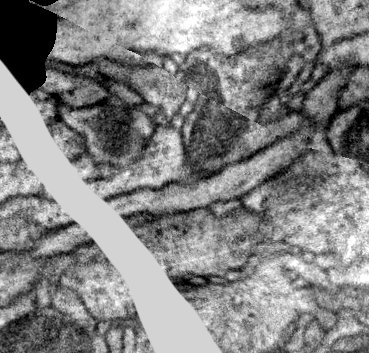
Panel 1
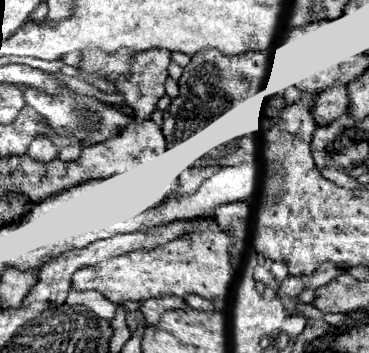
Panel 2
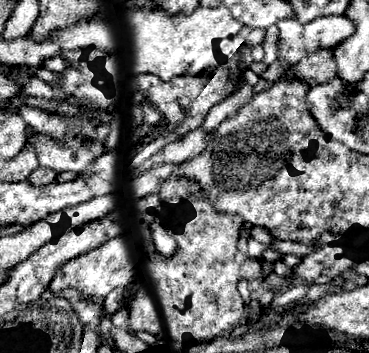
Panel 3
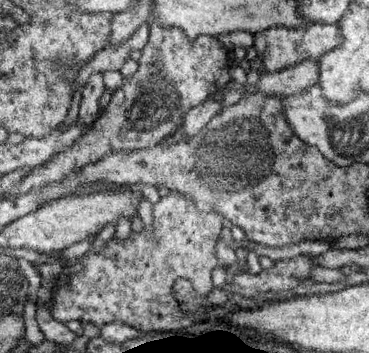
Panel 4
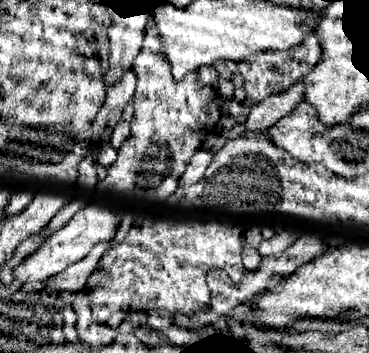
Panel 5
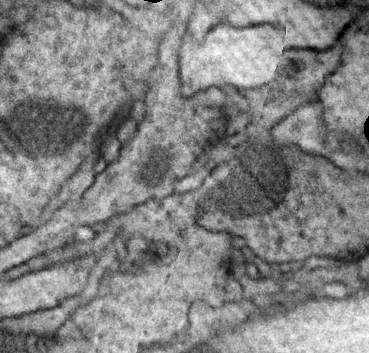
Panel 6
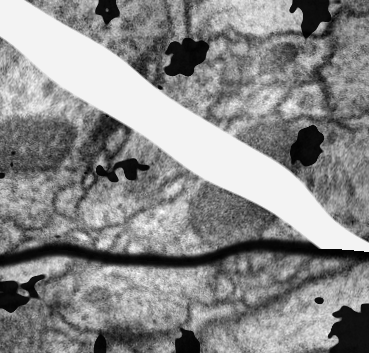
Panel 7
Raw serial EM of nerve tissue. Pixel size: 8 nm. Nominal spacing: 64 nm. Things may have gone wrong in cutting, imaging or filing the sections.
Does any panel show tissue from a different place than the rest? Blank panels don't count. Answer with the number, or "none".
none

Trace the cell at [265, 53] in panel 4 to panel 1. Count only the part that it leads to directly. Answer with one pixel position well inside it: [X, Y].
[365, 50]

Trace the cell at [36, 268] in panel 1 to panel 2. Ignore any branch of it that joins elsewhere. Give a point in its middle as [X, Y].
[9, 293]

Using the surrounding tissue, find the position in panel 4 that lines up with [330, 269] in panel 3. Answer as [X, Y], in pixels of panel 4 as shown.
[302, 275]

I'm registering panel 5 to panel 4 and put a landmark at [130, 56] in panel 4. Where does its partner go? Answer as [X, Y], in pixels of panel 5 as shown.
[120, 117]

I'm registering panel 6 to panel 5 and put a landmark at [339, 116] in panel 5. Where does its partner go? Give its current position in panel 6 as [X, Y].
[354, 119]

